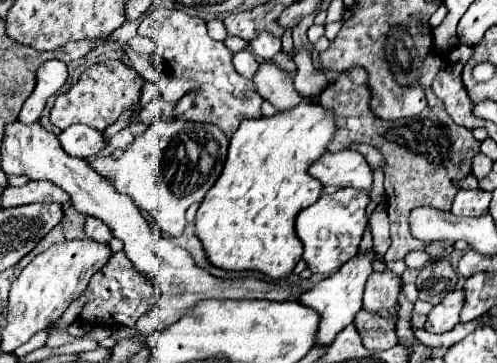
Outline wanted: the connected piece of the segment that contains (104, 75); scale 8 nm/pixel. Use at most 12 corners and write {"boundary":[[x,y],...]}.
{"boundary":[[96,63],[56,99],[50,121],[102,131],[140,101],[144,79]]}

